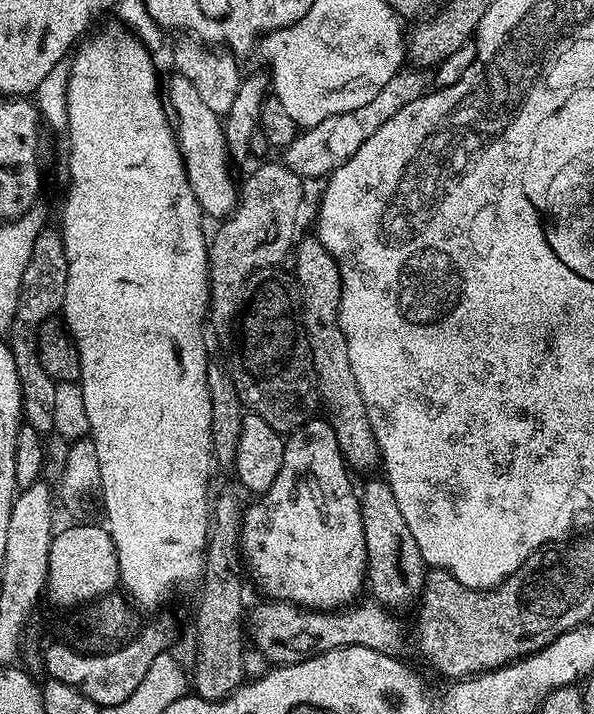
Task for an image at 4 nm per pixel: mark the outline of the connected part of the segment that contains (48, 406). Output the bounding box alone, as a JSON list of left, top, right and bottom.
[6,226,67,434]

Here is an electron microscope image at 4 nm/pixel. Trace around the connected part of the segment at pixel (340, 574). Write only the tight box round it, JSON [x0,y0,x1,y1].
[238,418,368,610]

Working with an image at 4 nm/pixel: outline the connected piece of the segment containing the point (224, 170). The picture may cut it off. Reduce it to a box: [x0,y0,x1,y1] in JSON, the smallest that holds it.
[166,74,238,218]

